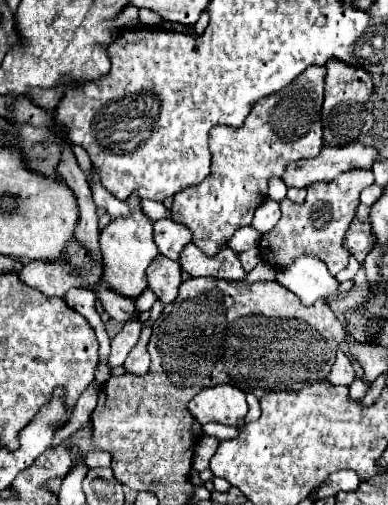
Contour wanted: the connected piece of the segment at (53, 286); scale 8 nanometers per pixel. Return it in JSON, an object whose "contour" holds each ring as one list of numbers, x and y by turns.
{"contour":[[74,239,66,247,66,253,62,253,62,261,54,261,50,265,44,261,30,261,18,277,28,287,34,287,44,295,64,297,72,287,96,289,100,273,102,269,92,261,90,253,86,253,86,249,82,249]]}

